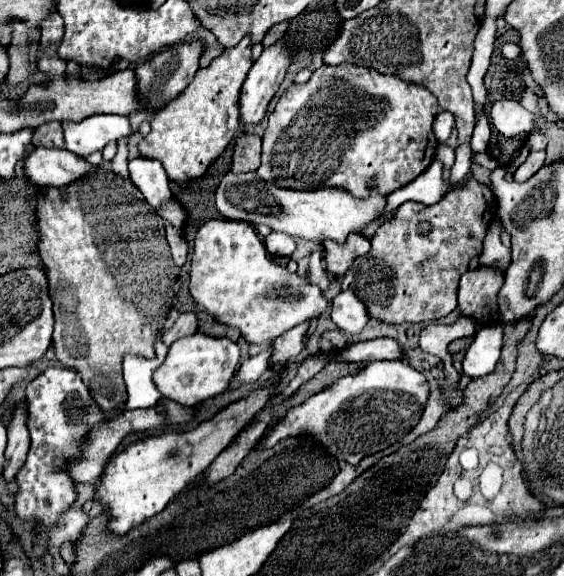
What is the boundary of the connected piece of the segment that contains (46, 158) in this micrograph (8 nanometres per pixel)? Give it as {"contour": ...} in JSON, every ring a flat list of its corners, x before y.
{"contour":[[37,147,25,155,23,169,33,185,63,187,93,171,95,167,67,149]]}

